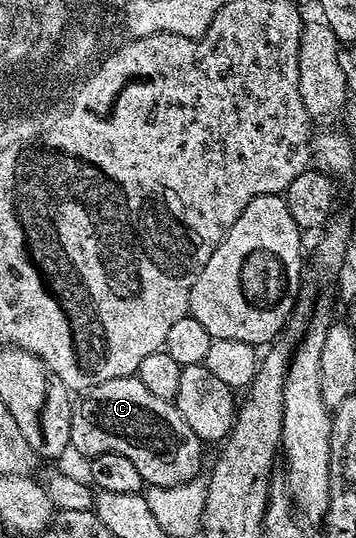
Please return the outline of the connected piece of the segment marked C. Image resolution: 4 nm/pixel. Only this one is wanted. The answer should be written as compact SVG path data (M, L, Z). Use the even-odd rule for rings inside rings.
M135 377L127 379L111 379L91 388L83 396L84 399L72 408L71 446L85 457L102 453L122 453L142 473L148 487L177 487L183 483L191 483L200 471L200 447L202 440L186 425L182 413L176 408L175 402L167 403L162 397L154 397L154 393L146 390L146 385Z

